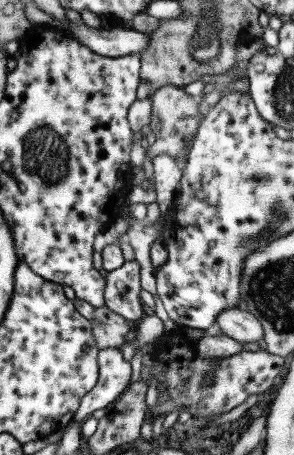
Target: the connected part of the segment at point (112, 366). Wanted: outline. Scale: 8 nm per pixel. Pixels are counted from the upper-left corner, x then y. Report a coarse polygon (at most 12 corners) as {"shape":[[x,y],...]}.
{"shape":[[120,348],[99,350],[99,378],[70,422],[114,403],[132,381]]}

